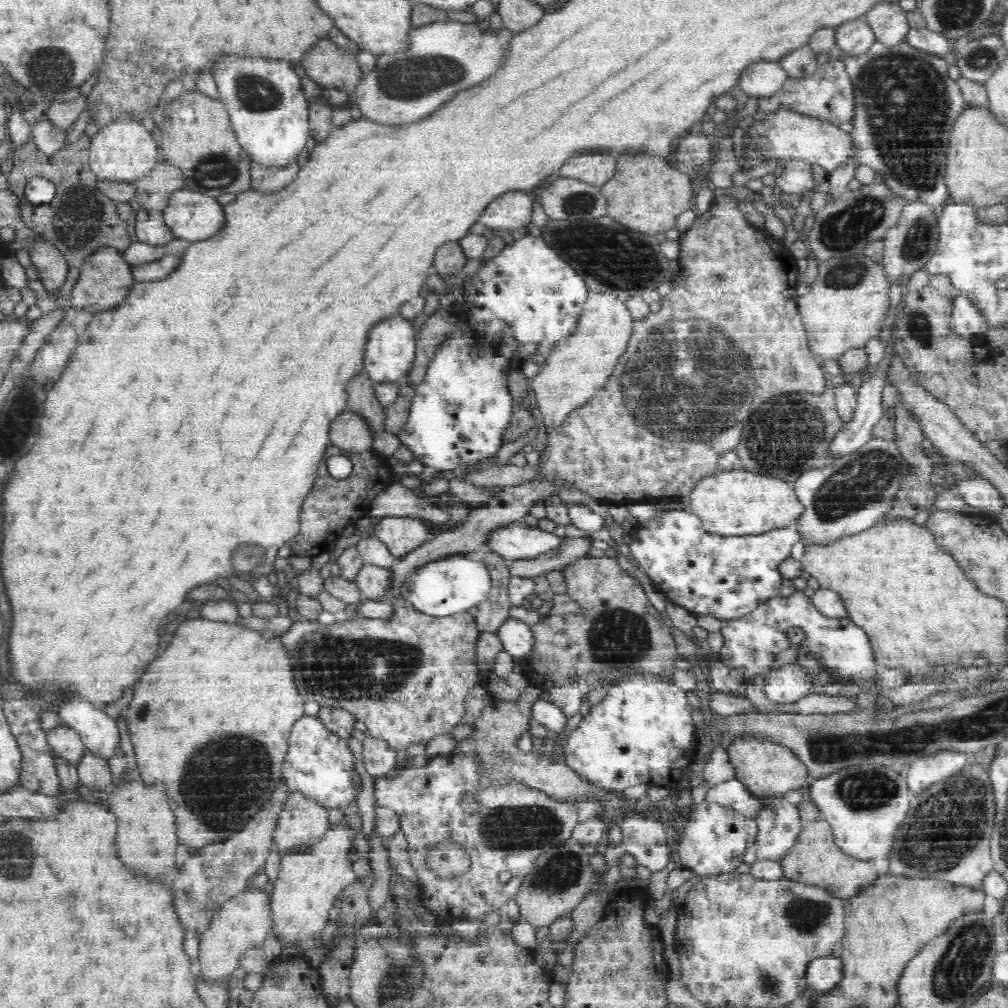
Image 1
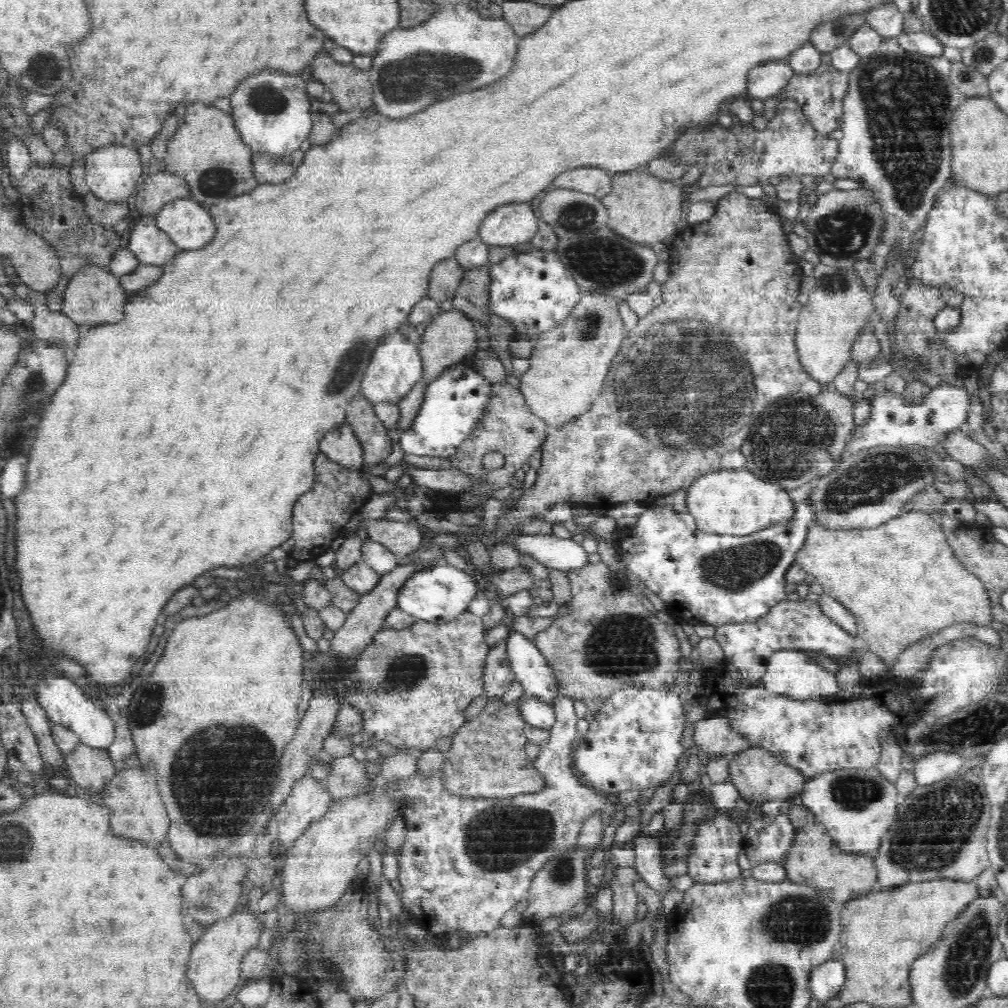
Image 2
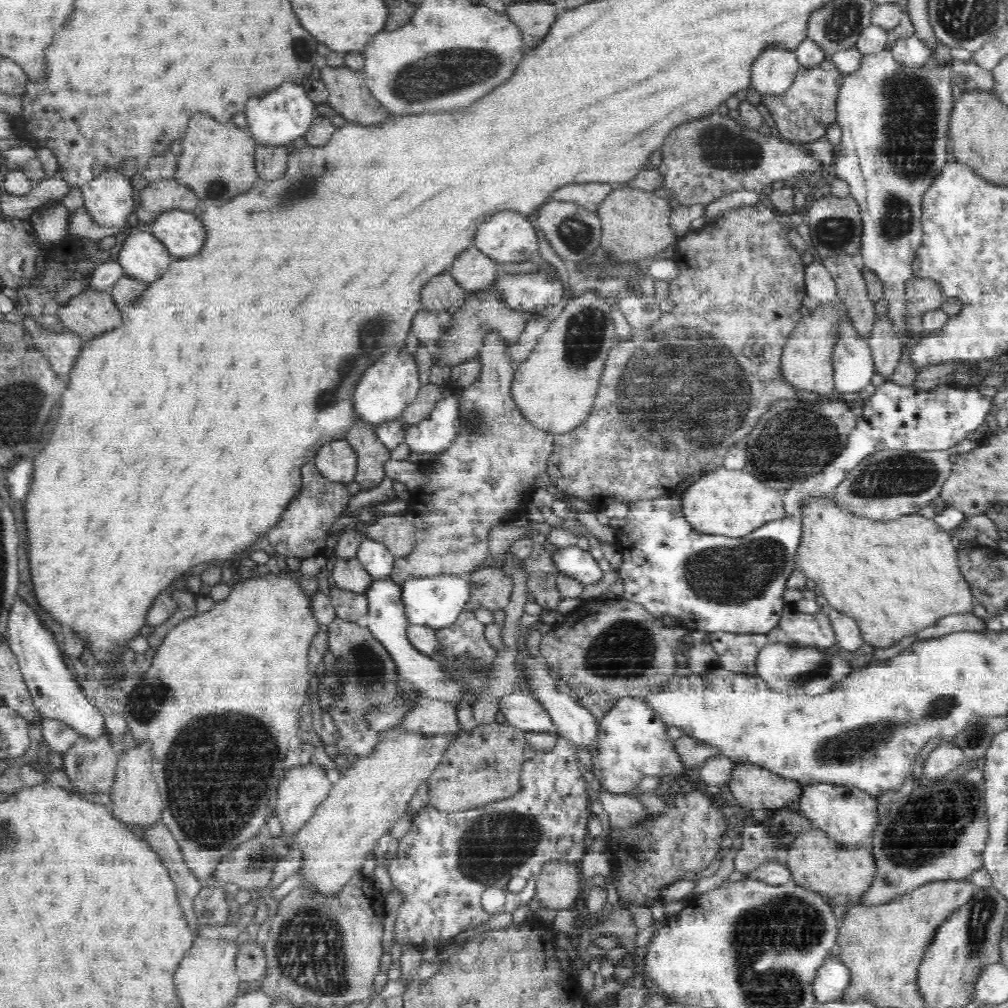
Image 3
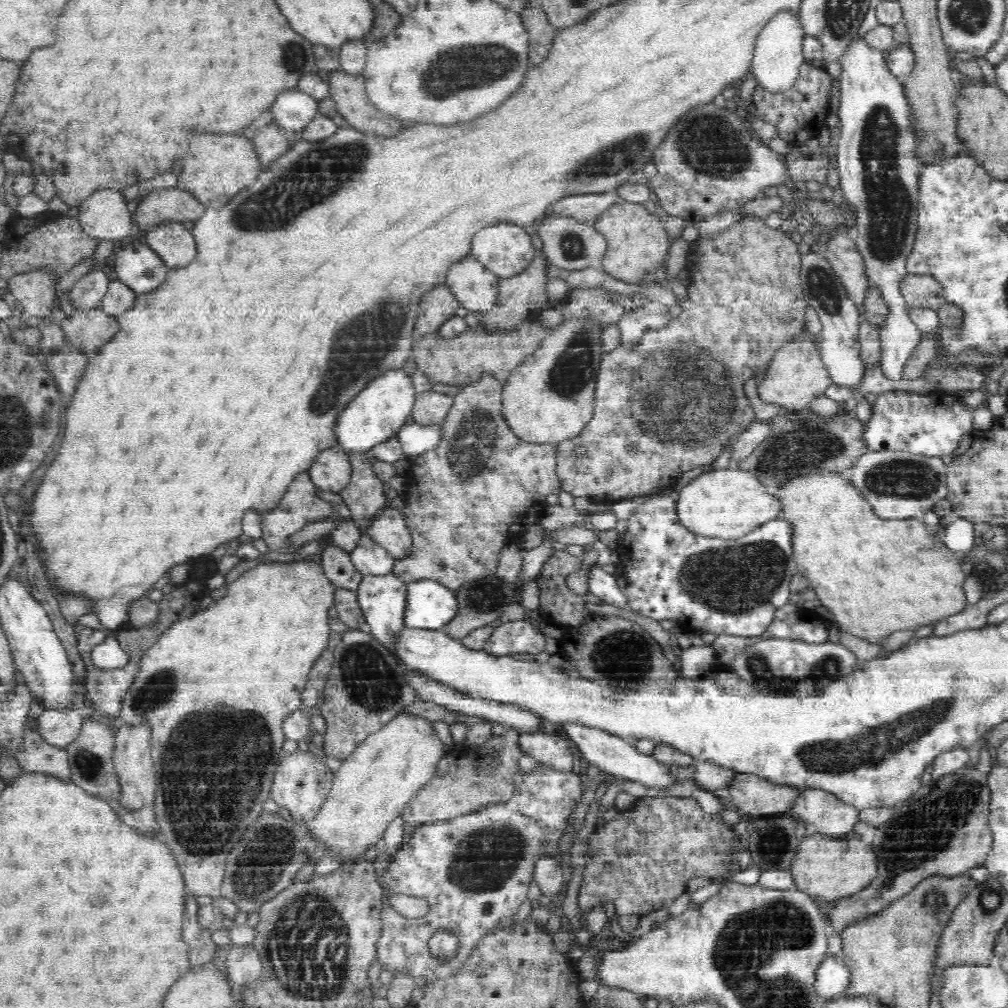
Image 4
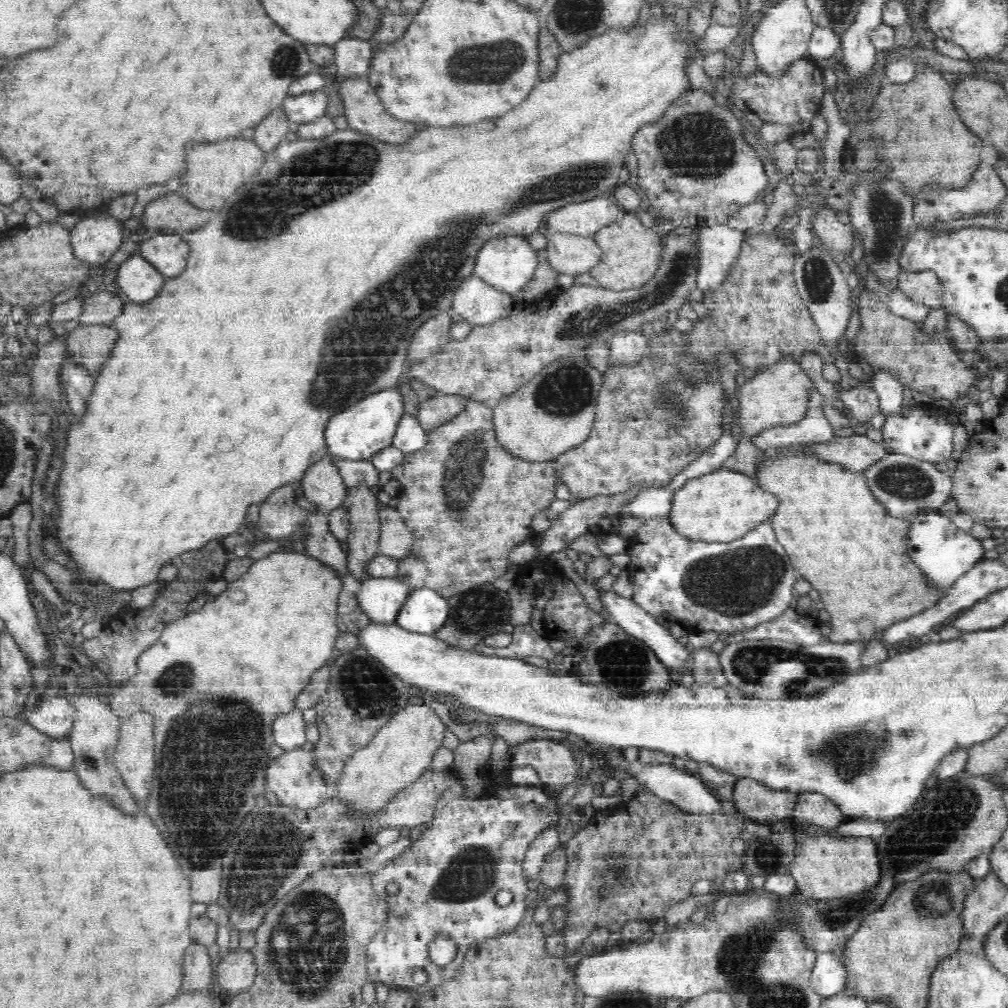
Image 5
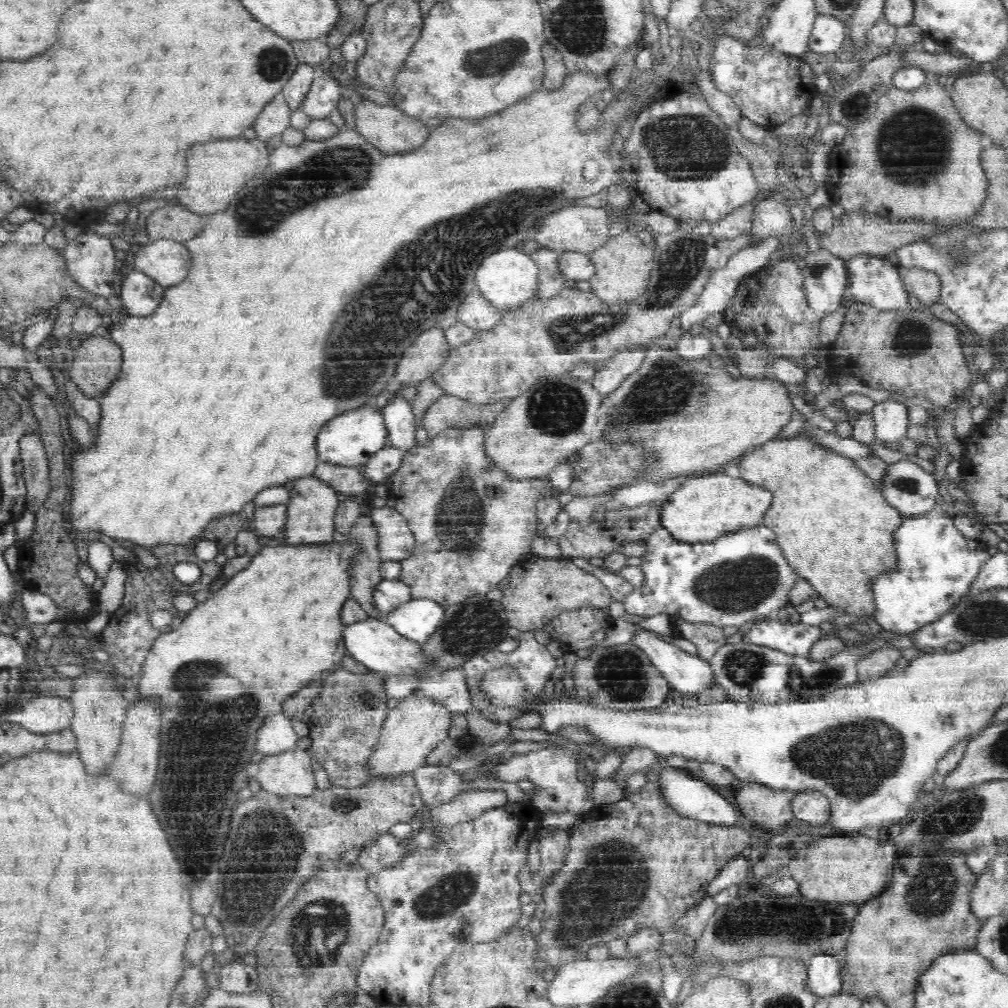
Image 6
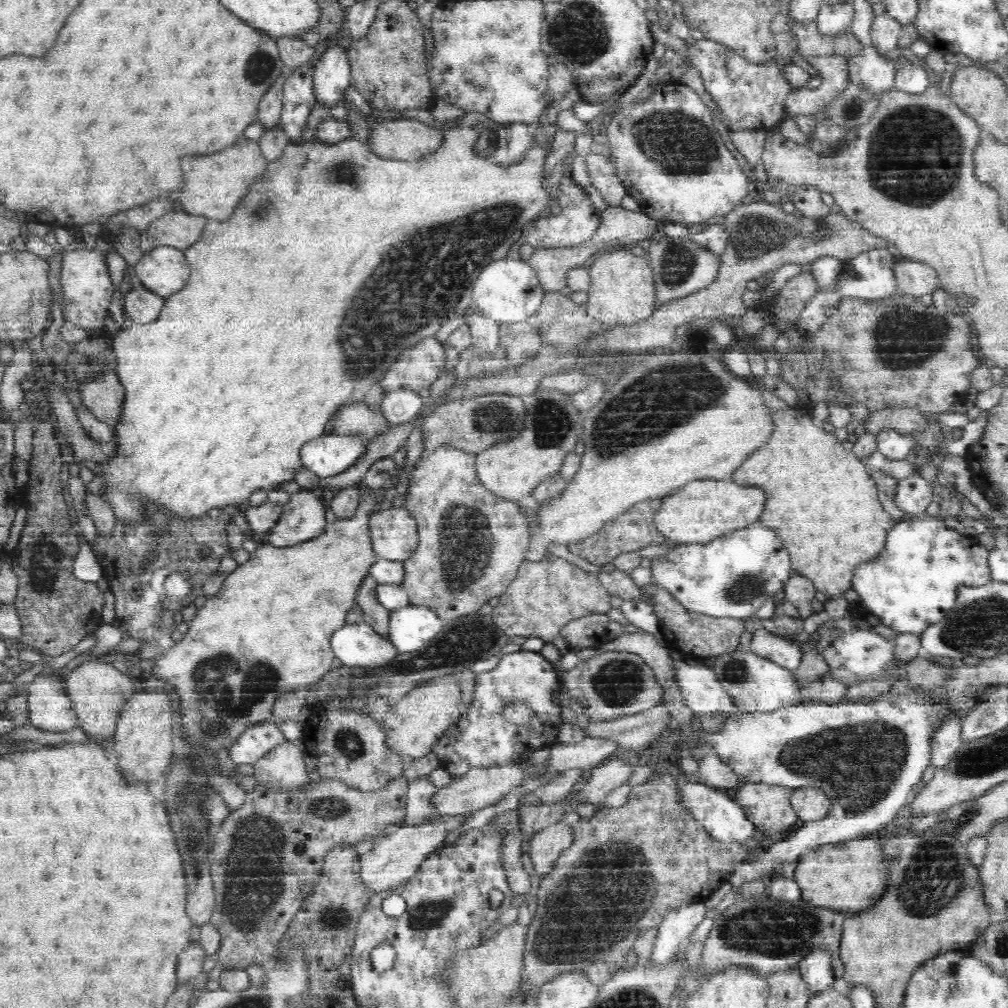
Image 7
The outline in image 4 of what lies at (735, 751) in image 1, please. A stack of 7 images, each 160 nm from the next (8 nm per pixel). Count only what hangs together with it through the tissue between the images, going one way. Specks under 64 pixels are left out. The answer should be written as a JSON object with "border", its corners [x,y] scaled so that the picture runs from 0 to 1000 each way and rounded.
{"border":[[[730,767],[723,778],[732,806],[735,808],[771,808],[785,805],[797,785],[789,780],[769,778],[749,767]]]}

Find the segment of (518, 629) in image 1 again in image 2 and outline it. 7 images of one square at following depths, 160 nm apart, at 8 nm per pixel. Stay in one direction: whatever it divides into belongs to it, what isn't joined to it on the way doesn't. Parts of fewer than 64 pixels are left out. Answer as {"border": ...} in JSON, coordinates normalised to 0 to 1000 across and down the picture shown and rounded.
{"border":[[[510,626],[501,634],[501,641],[511,673],[516,676],[521,687],[528,688],[530,692],[550,701],[555,688],[554,682],[532,638]]]}

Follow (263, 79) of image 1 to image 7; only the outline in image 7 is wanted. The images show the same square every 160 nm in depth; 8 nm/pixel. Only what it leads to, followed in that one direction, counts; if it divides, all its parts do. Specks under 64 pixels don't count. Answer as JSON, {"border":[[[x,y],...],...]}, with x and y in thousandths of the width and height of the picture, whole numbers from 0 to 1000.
{"border":[[[323,46],[310,73],[313,101],[331,106],[343,100],[341,91],[348,86],[348,69],[344,52],[339,46]]]}

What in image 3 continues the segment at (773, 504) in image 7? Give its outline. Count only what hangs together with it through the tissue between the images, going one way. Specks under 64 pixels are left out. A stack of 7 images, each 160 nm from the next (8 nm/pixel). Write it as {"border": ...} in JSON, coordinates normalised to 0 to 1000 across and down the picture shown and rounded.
{"border":[[[825,491],[813,496],[802,496],[795,504],[797,508],[797,533],[794,537],[789,557],[791,563],[794,564],[801,573],[808,575],[815,586],[815,592],[821,596],[821,602],[828,603],[831,607],[842,611],[850,616],[854,632],[857,637],[865,640],[867,643],[881,643],[889,639],[897,631],[903,631],[911,625],[916,626],[918,623],[924,622],[926,619],[932,617],[933,614],[940,610],[964,608],[967,599],[967,591],[964,589],[963,580],[959,578],[955,571],[955,566],[952,564],[950,549],[948,548],[948,541],[943,530],[930,522],[926,516],[920,516],[915,511],[903,510],[894,512],[893,515],[883,517],[873,517],[863,515],[851,515],[851,512],[842,510],[839,506],[833,506],[833,503],[827,499]]]}

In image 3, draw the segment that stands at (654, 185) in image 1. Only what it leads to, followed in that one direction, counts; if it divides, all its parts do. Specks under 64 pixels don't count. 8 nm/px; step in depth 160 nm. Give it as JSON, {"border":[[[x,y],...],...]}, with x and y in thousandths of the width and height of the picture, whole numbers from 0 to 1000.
{"border":[[[611,184],[591,210],[596,218],[597,245],[618,260],[649,255],[672,240],[671,227],[665,222],[667,209],[663,198],[649,196],[641,188]]]}

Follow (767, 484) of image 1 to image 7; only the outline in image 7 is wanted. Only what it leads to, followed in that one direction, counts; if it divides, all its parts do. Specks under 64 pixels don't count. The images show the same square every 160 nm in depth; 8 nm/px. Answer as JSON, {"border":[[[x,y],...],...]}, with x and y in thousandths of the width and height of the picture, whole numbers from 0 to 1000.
{"border":[[[724,475],[688,476],[658,495],[657,502],[649,509],[648,518],[662,538],[704,539],[714,532],[752,518],[760,496],[758,486],[753,483],[732,481]]]}

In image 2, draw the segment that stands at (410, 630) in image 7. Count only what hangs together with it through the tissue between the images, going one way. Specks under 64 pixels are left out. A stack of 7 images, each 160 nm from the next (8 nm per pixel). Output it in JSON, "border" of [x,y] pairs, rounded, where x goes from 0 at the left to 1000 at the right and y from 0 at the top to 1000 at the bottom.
{"border":[[[442,558],[413,566],[397,584],[394,602],[417,615],[442,619],[448,613],[464,606],[465,599],[472,591],[472,578],[461,566]]]}

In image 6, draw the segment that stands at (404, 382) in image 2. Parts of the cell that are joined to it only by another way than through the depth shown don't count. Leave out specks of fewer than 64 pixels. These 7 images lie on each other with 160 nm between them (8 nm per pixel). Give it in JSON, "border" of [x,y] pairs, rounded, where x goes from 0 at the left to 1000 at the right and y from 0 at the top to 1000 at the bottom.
{"border":[[[360,402],[342,408],[324,419],[314,433],[313,443],[315,445],[316,458],[345,463],[363,462],[372,448],[385,441],[384,433],[381,406],[369,406]]]}

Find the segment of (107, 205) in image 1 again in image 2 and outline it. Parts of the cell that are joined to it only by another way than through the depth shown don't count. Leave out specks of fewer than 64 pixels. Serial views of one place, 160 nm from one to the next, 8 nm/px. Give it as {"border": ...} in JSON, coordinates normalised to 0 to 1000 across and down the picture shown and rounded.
{"border":[[[32,162],[24,178],[12,180],[11,184],[20,189],[20,202],[23,221],[36,233],[41,234],[58,252],[60,257],[60,278],[51,287],[43,290],[45,303],[52,310],[61,310],[63,294],[72,274],[79,266],[89,262],[105,264],[116,248],[120,247],[119,236],[113,224],[95,224],[83,212],[83,199],[72,191],[66,168],[55,165],[39,165]]]}

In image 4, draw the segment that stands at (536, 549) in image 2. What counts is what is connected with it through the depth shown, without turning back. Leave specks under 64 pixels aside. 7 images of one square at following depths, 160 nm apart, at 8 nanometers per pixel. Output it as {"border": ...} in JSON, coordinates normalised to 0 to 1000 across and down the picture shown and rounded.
{"border":[[[593,559],[588,560],[583,564],[586,565],[583,578],[585,588],[601,600],[624,603],[620,588],[611,578],[611,572],[608,569],[601,568]]]}

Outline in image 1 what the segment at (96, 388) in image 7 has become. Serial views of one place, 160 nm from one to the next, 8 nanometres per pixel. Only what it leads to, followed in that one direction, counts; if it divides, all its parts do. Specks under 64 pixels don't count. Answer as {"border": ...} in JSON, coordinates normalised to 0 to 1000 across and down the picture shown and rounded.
{"border":[[[105,243],[97,246],[79,266],[67,304],[73,305],[75,308],[83,307],[91,313],[104,307],[112,307],[113,304],[124,298],[128,287],[134,281],[130,273],[130,265],[122,252],[113,244]]]}

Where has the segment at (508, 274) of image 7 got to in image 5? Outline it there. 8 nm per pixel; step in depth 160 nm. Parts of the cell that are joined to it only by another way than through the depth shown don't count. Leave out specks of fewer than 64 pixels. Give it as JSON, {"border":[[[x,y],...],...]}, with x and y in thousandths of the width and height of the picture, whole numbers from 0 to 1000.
{"border":[[[504,232],[502,236],[486,238],[474,252],[469,272],[475,274],[482,282],[506,292],[509,295],[512,288],[520,286],[528,278],[533,264],[533,249],[528,247],[522,235],[515,232]]]}

